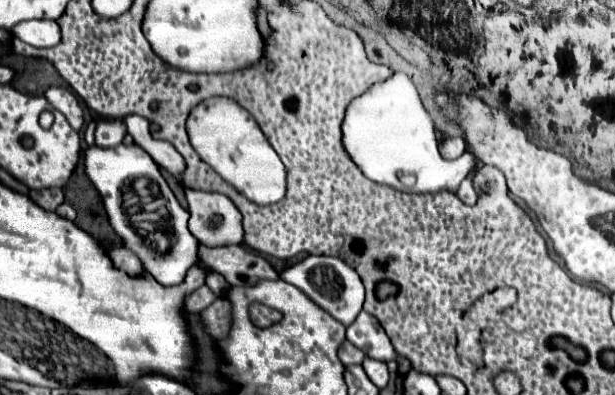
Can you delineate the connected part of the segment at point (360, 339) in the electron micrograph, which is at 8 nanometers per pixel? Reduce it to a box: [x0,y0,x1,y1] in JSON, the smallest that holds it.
[345,311,411,374]

